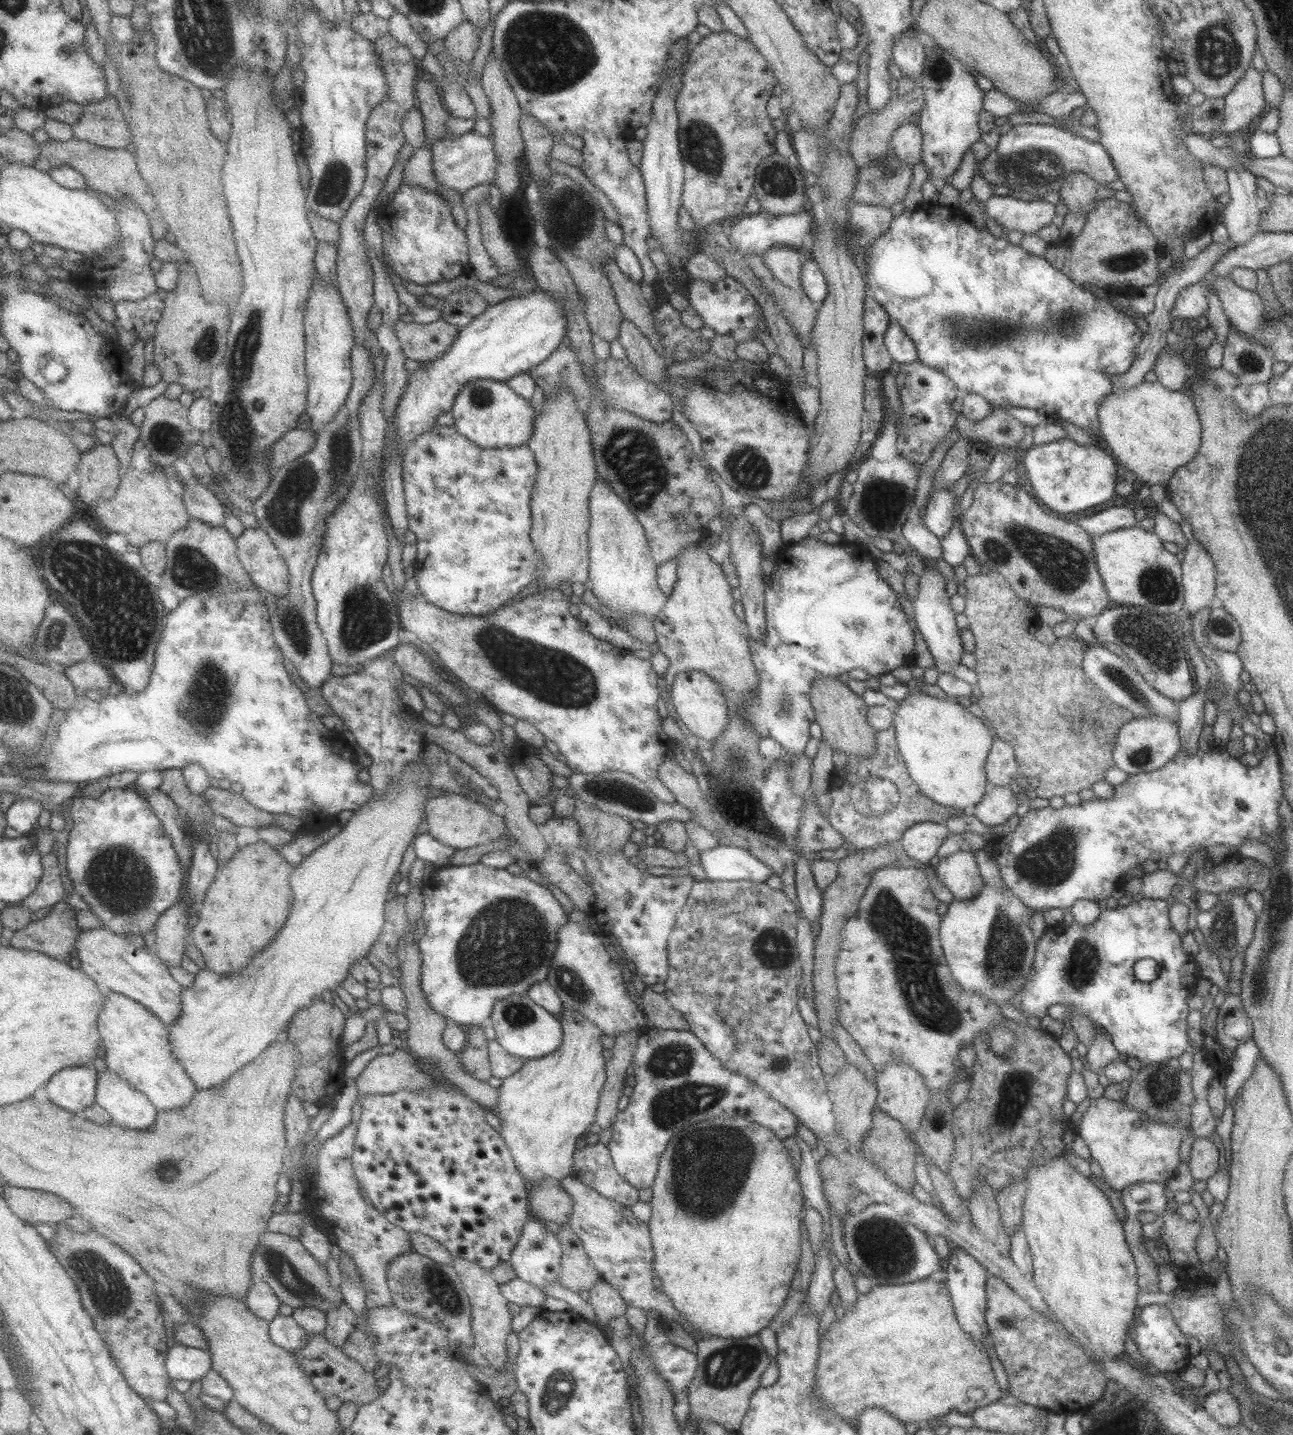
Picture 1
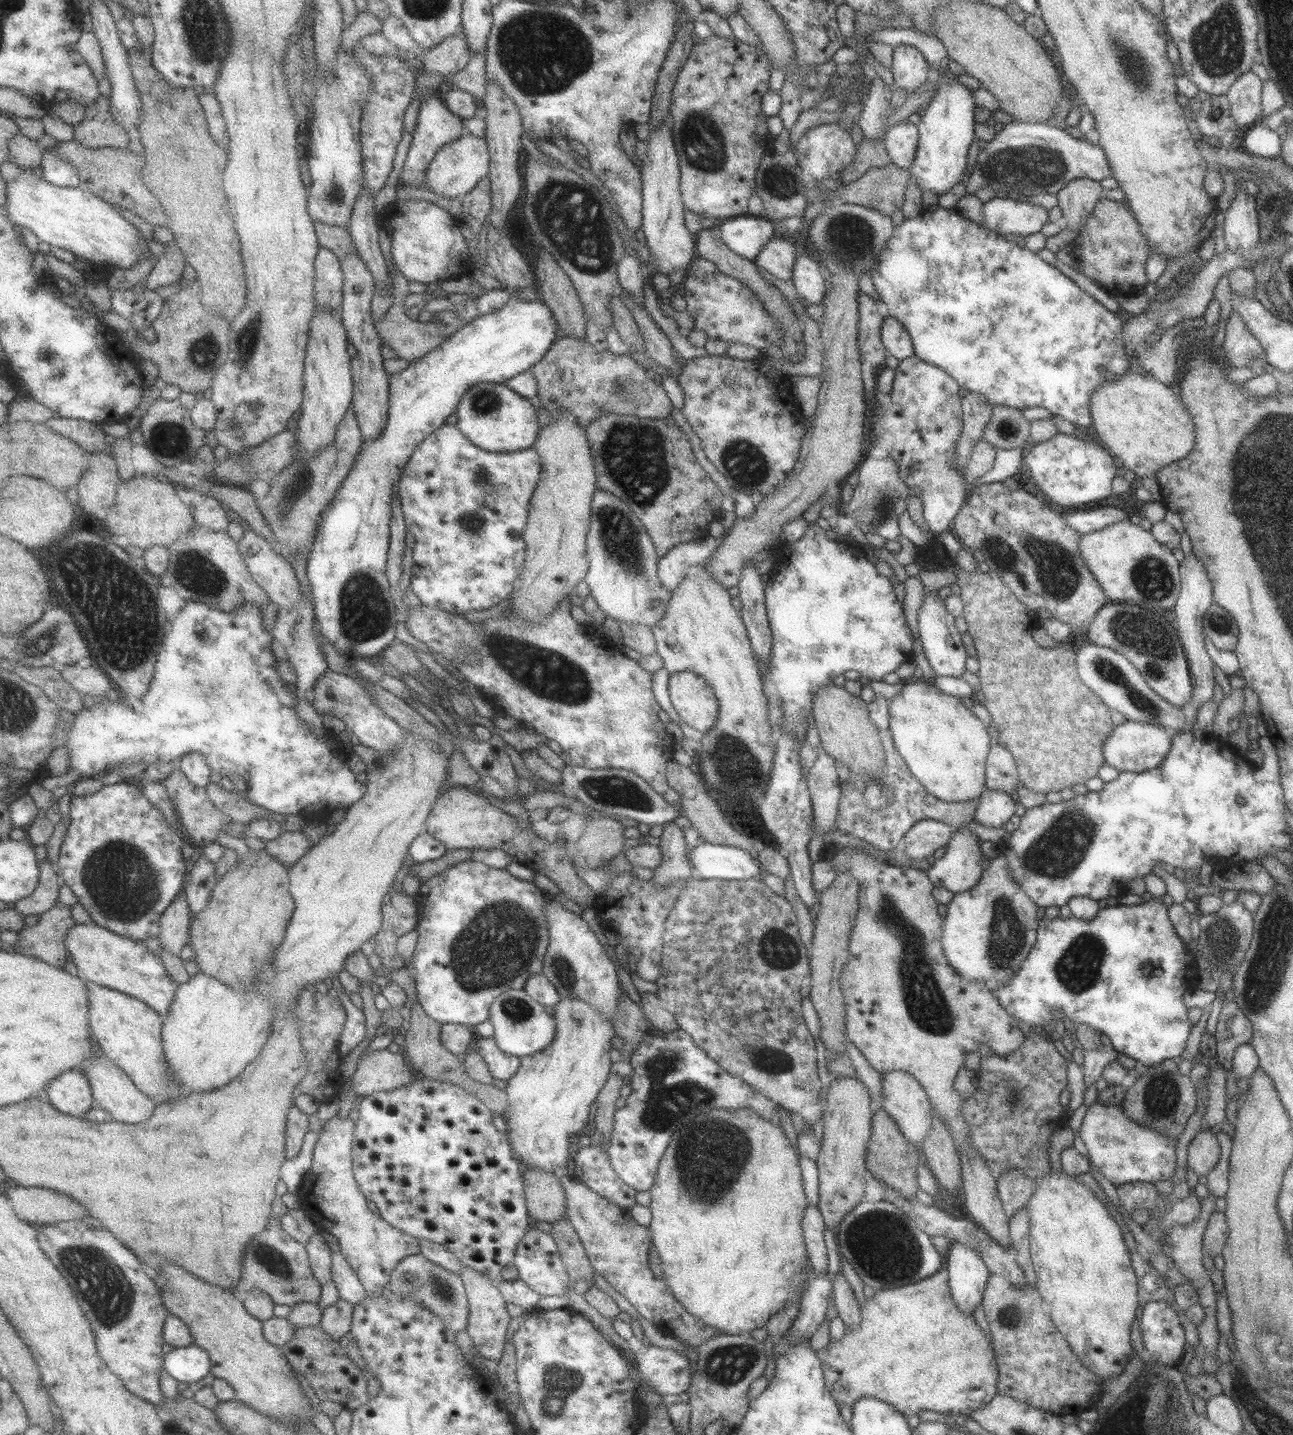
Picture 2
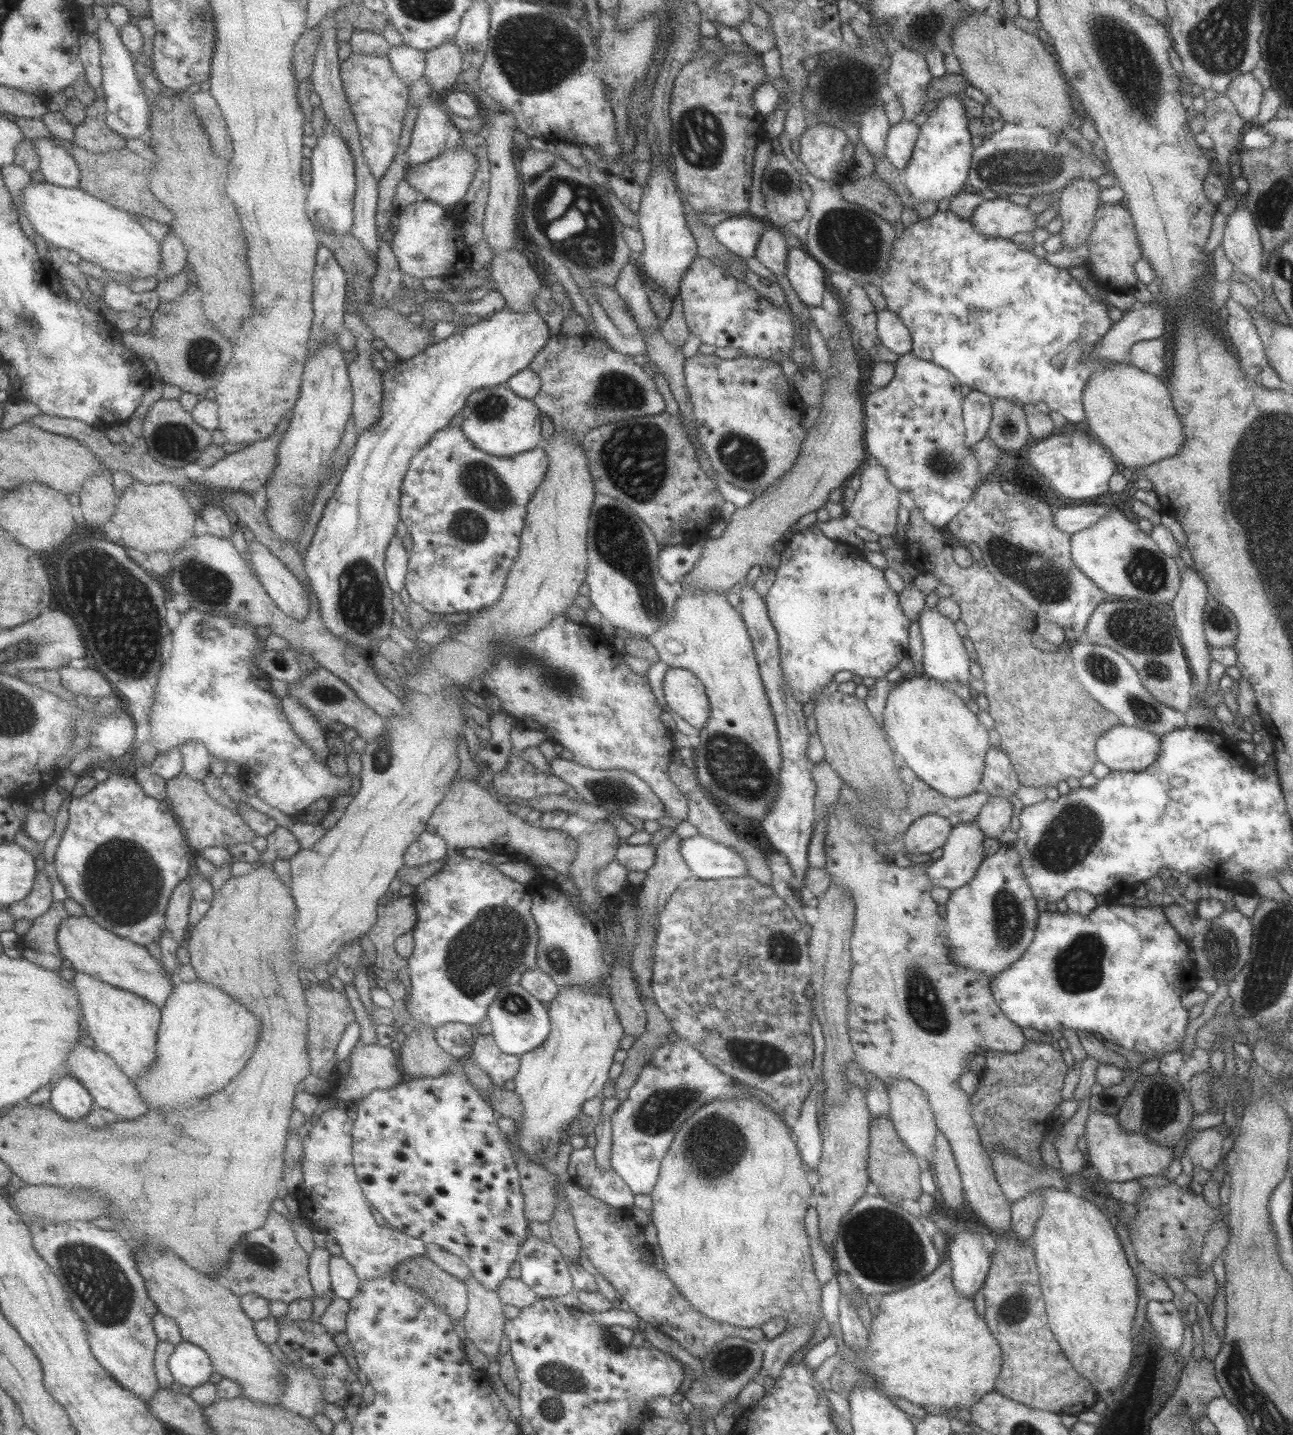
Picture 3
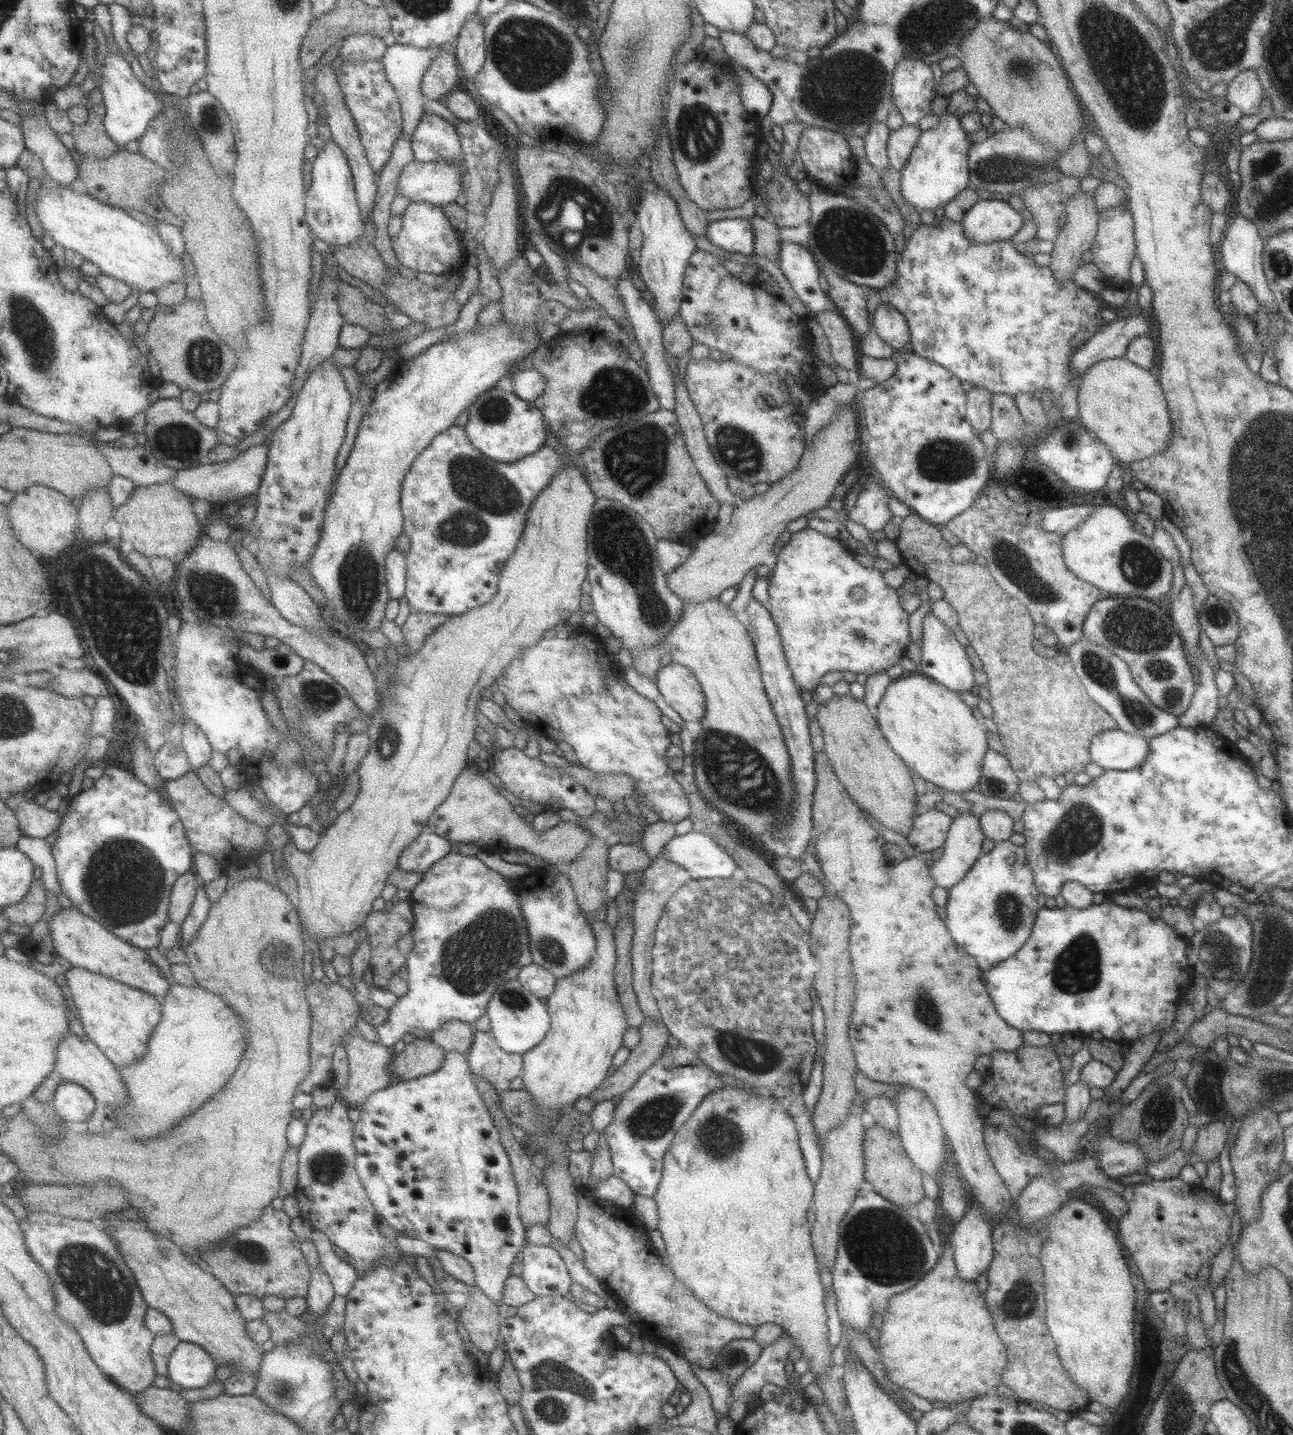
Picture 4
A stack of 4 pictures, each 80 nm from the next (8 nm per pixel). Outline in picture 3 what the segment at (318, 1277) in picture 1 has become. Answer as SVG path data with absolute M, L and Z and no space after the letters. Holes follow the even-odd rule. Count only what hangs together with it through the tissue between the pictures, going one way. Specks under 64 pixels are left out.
M271 1209L267 1222L261 1228L244 1234L243 1240L235 1246L230 1264L218 1274L218 1281L240 1297L254 1292L263 1298L281 1300L287 1304L297 1299L313 1299L315 1289L310 1277L310 1257L307 1250L298 1242L294 1222Z

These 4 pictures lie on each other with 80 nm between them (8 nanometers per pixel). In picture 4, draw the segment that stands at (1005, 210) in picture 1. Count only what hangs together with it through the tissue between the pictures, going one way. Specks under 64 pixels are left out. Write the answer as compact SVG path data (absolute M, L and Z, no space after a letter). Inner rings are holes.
M979 200L961 218L963 237L971 242L1011 240L1027 216L1018 214L1005 200Z

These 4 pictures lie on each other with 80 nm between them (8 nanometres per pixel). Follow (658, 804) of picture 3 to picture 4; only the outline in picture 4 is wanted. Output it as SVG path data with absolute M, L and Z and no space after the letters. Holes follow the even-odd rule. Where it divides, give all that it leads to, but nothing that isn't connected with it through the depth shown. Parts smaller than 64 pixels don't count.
M540 750L537 758L549 768L559 770L561 774L569 774L575 783L581 783L584 786L592 798L601 796L611 804L619 800L623 804L627 804L628 808L631 805L646 806L644 802L634 798L634 794L632 794L634 791L633 779L629 779L627 775L593 774L583 766L575 766L571 762L567 762L563 756L556 756L552 752L545 753Z

